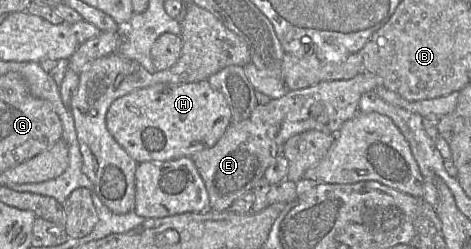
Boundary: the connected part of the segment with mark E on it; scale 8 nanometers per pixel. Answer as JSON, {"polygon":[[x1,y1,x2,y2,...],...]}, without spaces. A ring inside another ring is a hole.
{"polygon":[[362,73,348,80,322,81,306,88,289,90,284,96,271,99,267,104,257,104,248,119,231,123,214,146,191,156,205,183,209,196,209,209,230,210,231,204,236,199,248,191,253,191,257,181,264,177,266,169,278,155,283,154,283,146,292,136,309,130,336,134,346,121,358,113,358,104,362,94,375,90,380,85,381,79,378,76,372,73]]}

